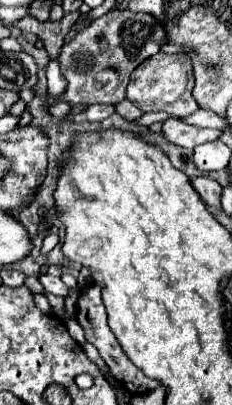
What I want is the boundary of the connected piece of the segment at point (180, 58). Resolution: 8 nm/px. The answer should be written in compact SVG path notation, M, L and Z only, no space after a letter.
M159 52L153 58L147 58L143 64L139 64L133 70L131 82L129 82L125 94L143 112L165 110L171 116L185 118L199 108L195 98L193 98L193 70L191 70L191 60L187 58L187 54L163 54L163 52Z

